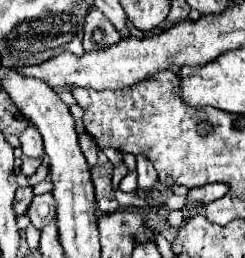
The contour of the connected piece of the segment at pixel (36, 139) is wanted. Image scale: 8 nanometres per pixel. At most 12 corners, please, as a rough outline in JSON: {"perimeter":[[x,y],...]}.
{"perimeter":[[34,126],[22,132],[22,152],[48,166],[42,136]]}

